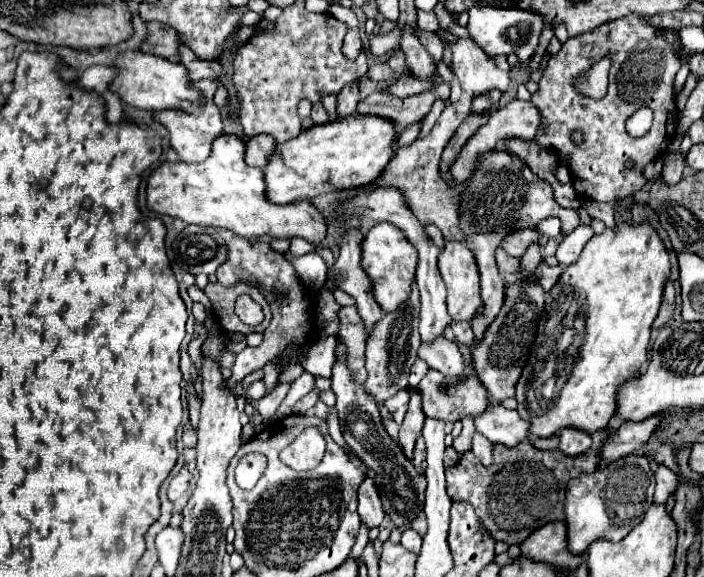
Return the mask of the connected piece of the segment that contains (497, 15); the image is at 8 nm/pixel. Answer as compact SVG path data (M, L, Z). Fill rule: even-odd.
M471 8L467 22L469 38L479 46L487 56L501 56L515 52L521 62L527 62L537 48L539 34L543 30L543 18L533 12L517 8Z

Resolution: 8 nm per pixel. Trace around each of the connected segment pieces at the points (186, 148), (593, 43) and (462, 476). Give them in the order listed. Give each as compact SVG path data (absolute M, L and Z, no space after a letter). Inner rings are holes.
M199 80L193 84L195 88L199 88L199 92L203 92L203 96L207 96L207 104L203 106L203 112L153 112L153 118L169 130L169 144L179 154L181 162L203 162L211 152L211 142L215 140L215 136L223 132L221 112L213 102L215 82Z
M619 20L607 22L591 32L583 32L579 36L569 38L563 48L549 58L547 68L539 80L539 92L535 92L531 96L533 106L539 110L541 114L541 126L539 132L535 136L535 142L543 148L557 148L563 156L569 156L569 174L573 180L573 188L577 190L579 196L583 198L591 198L597 202L611 202L611 200L621 200L627 196L633 196L635 192L639 192L647 180L643 178L641 170L651 162L661 158L669 144L675 138L677 132L677 108L675 108L675 92L673 92L673 80L675 74L681 66L679 56L675 56L675 52L671 52L671 44L667 44L667 40L663 40L659 28L651 28L651 38L649 42L643 44L619 44ZM609 56L611 58L611 70L609 70L609 92L603 100L591 100L591 98L583 98L575 92L573 88L573 78L577 78L583 70L591 68L597 60ZM641 106L647 106L653 110L653 126L651 130L641 136L641 138L631 138L625 130L625 120L627 116L631 116L635 110L639 110ZM573 130L581 130L583 132L583 142L581 144L573 144L571 142L571 132ZM627 160L635 162L635 168L627 168Z
M525 440L513 448L495 444L493 466L489 468L479 464L479 460L467 452L461 456L457 466L445 470L447 494L451 494L453 500L465 500L473 504L485 530L495 540L505 540L507 544L521 544L531 532L547 522L565 520L563 504L567 482L579 474L591 474L599 466L599 446L591 448L583 456L569 458L559 450L537 450L529 442L531 440Z

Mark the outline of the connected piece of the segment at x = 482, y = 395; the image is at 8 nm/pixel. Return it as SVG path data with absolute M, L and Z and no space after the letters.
M429 370L417 388L421 394L423 414L445 422L457 422L465 416L479 416L489 404L487 390L473 374L469 374L465 382L455 386L451 392L445 392L445 376Z

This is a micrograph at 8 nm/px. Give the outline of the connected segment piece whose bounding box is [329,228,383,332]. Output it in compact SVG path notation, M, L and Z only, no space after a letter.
M349 228L341 236L341 240L339 240L341 252L339 252L337 262L329 268L329 278L335 280L335 284L343 292L347 292L355 298L357 310L359 310L361 318L365 320L367 332L371 332L375 322L379 318L383 318L383 310L375 302L375 298L371 294L371 282L361 268L361 248L359 248L361 240L363 240L363 234L359 228Z

